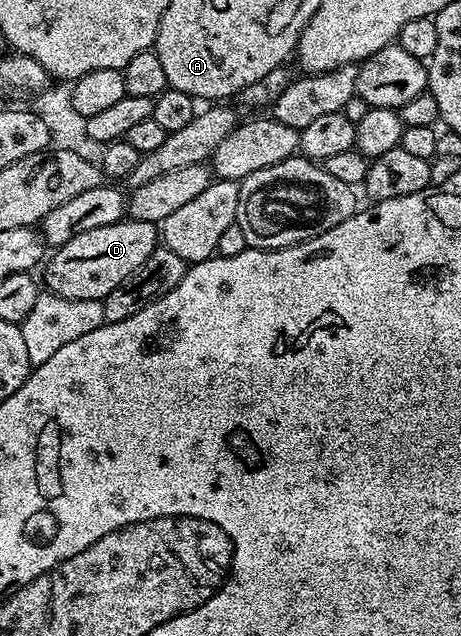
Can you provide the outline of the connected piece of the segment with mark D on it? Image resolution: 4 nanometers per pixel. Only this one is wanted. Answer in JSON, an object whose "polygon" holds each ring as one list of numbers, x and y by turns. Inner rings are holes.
{"polygon":[[123,218,112,226,96,226,96,230,84,230,76,238,57,245,45,261,46,284,53,295,69,300,105,300,128,274,132,274,144,262,148,254,159,247,160,228,147,220]]}

